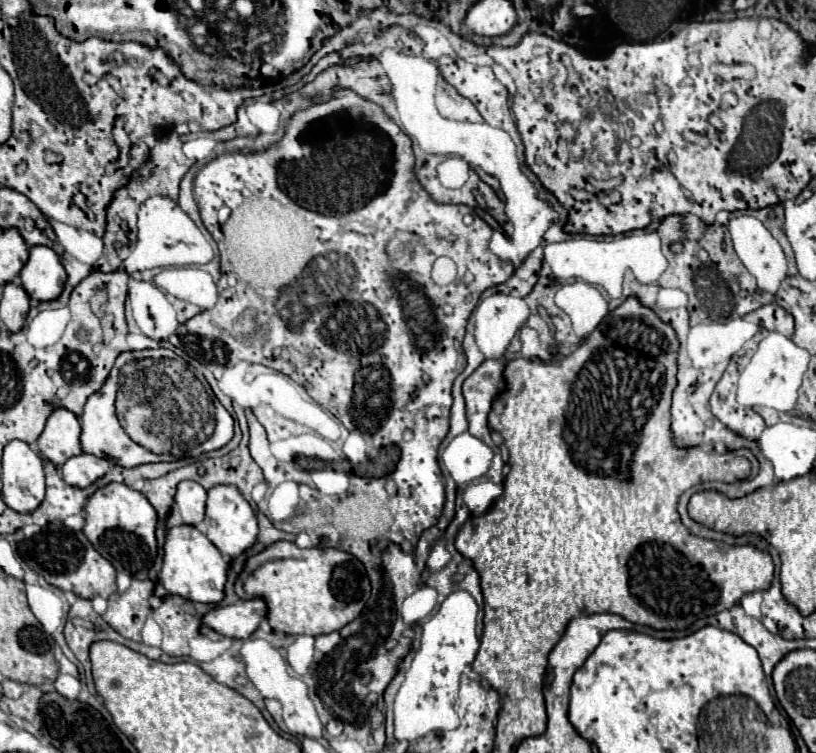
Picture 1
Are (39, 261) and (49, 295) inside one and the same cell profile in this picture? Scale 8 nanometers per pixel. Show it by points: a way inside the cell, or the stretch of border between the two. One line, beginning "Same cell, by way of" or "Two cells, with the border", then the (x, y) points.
Same cell, by way of (50, 277)

